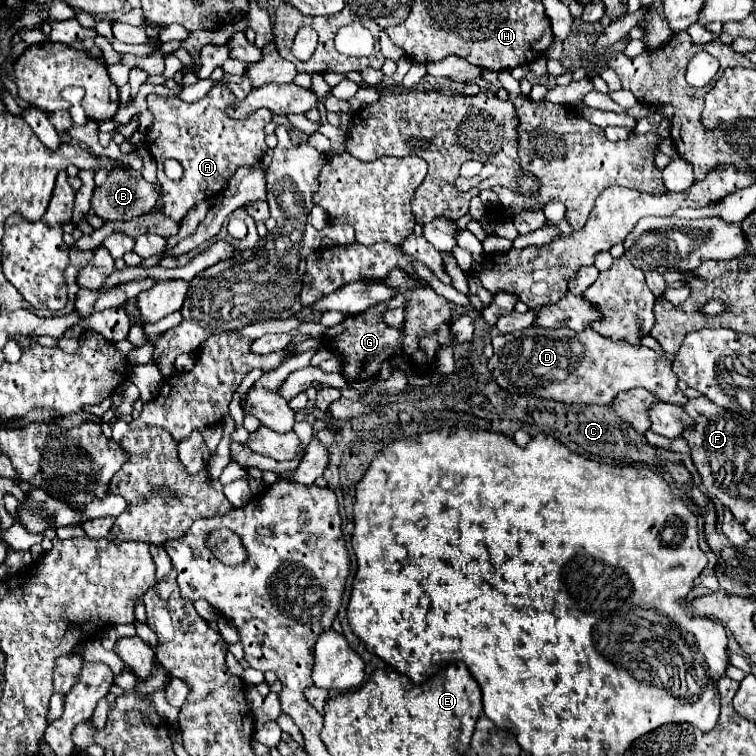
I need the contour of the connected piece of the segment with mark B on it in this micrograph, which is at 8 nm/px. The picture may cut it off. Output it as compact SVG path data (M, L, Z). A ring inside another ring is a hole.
M113 169L105 185L97 187L91 199L91 209L103 221L131 221L149 213L157 205L157 185L135 177L129 171Z

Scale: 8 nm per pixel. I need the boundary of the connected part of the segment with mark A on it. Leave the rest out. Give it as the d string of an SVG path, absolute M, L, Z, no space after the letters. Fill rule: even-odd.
M223 85L213 87L203 99L195 103L165 99L153 93L147 97L147 105L153 113L153 125L145 133L145 141L149 153L157 161L157 181L163 195L162 211L175 221L181 221L185 213L199 201L211 199L213 195L221 193L235 169L247 163L255 163L255 159L259 159L259 155L265 155L267 151L263 129L271 121L273 113L259 109L245 121L233 121L225 115L225 109L231 103L235 103L235 97ZM165 159L177 159L183 165L185 173L179 181L172 181L163 175Z

